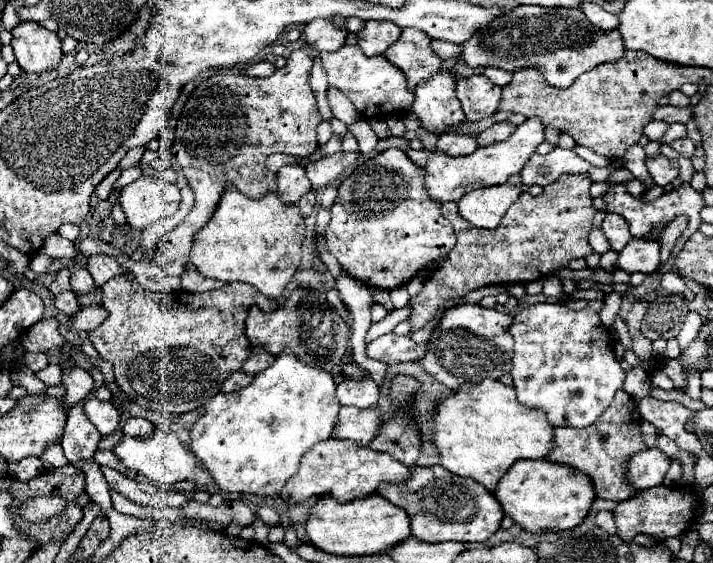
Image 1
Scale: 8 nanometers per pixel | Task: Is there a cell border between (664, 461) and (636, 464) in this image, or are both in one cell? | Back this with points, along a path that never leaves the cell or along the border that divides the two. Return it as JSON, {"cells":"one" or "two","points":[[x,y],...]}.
{"cells":"one","points":[[654,463]]}

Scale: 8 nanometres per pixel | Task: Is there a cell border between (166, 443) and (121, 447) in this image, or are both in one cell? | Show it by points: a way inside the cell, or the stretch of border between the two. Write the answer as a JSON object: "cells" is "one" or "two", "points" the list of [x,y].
{"cells":"one","points":[[143,449]]}

